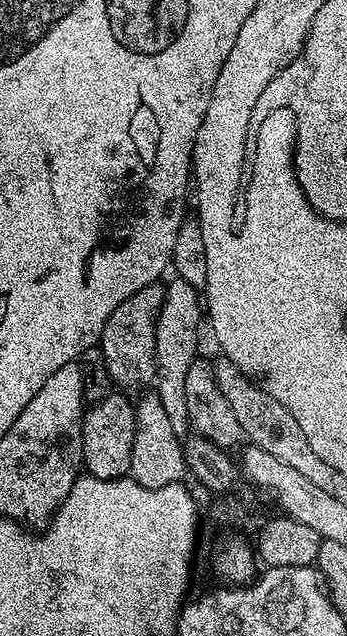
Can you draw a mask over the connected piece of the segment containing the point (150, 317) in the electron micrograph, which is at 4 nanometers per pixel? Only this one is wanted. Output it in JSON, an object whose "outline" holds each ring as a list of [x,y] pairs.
{"outline":[[[153,283],[115,308],[108,317],[101,333],[100,347],[108,374],[116,387],[123,390],[149,385],[155,380],[156,370],[156,322],[164,299],[165,289]]]}

